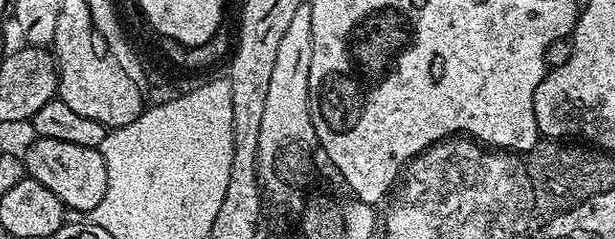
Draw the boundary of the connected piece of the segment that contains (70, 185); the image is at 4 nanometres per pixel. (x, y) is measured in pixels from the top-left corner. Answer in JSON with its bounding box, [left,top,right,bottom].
[24,137,108,215]

